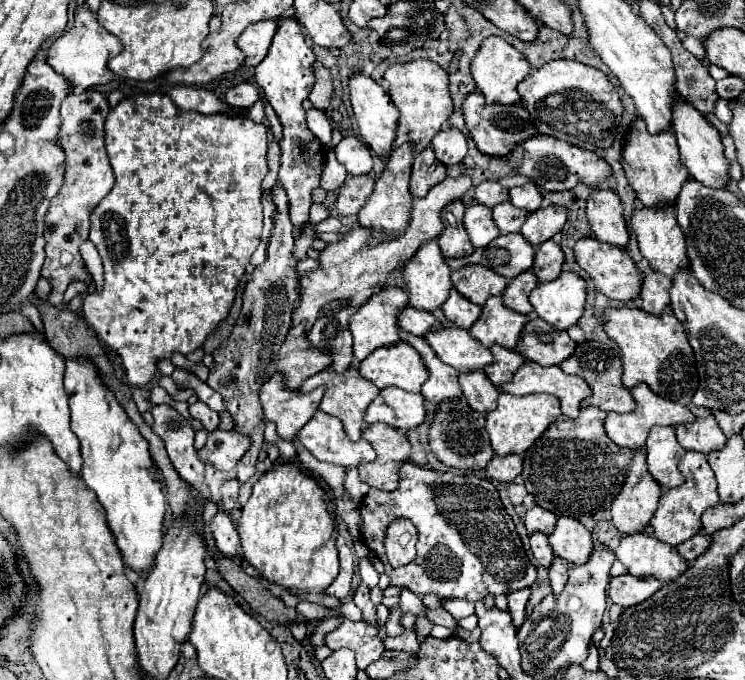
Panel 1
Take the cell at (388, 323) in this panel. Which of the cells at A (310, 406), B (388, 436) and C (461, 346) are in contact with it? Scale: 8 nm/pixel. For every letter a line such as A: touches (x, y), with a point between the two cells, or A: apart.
A: apart
B: apart
C: apart

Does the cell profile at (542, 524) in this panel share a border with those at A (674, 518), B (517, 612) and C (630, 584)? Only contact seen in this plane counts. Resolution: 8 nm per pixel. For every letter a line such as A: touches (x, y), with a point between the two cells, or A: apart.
A: apart
B: apart
C: apart

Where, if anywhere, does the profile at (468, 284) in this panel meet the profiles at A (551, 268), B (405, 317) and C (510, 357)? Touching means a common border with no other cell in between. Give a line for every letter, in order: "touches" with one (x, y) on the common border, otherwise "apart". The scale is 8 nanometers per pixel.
A: apart
B: apart
C: apart

